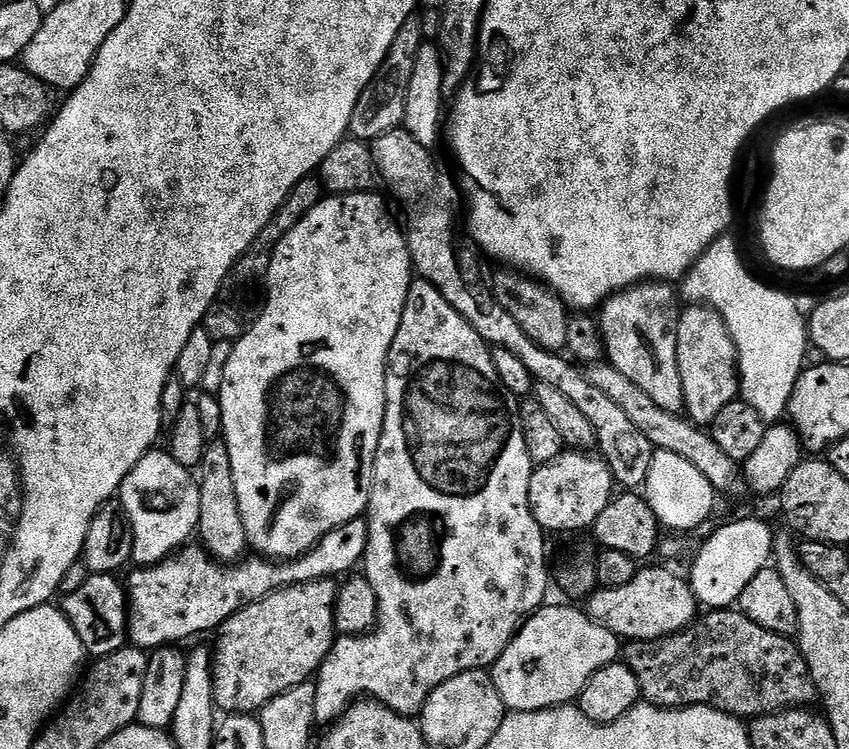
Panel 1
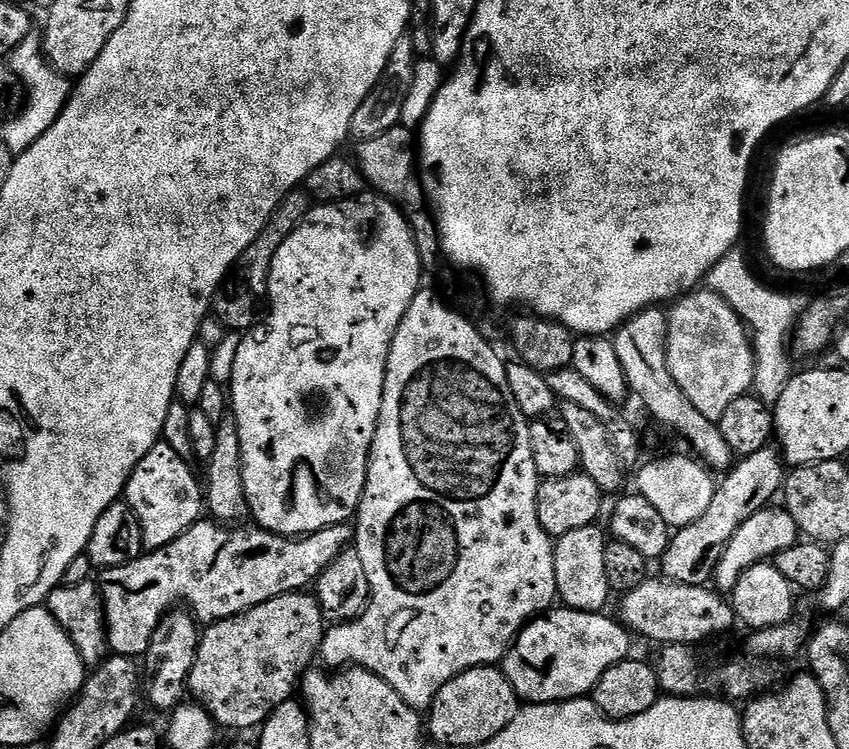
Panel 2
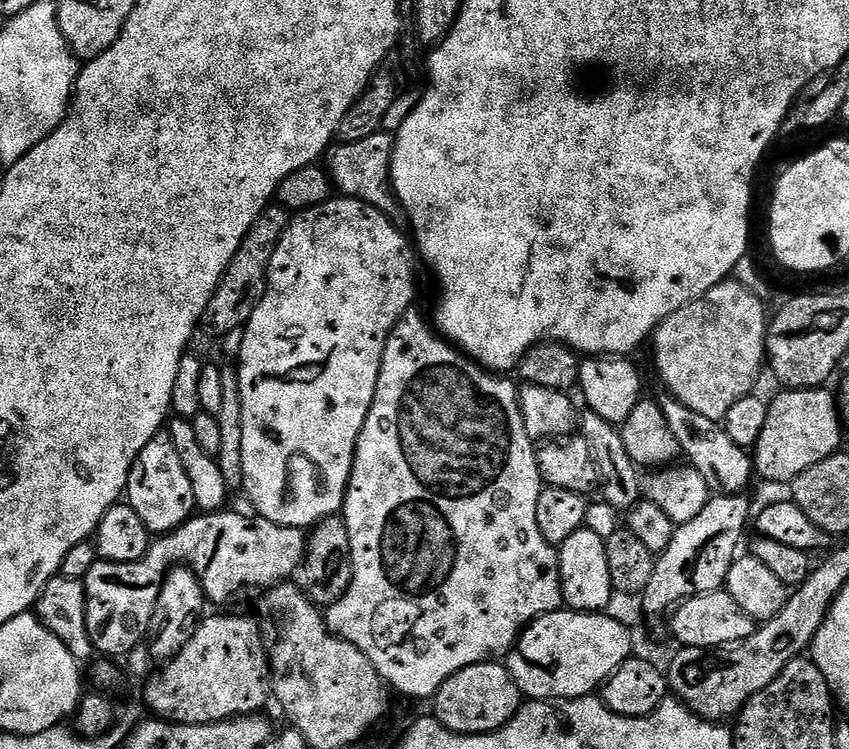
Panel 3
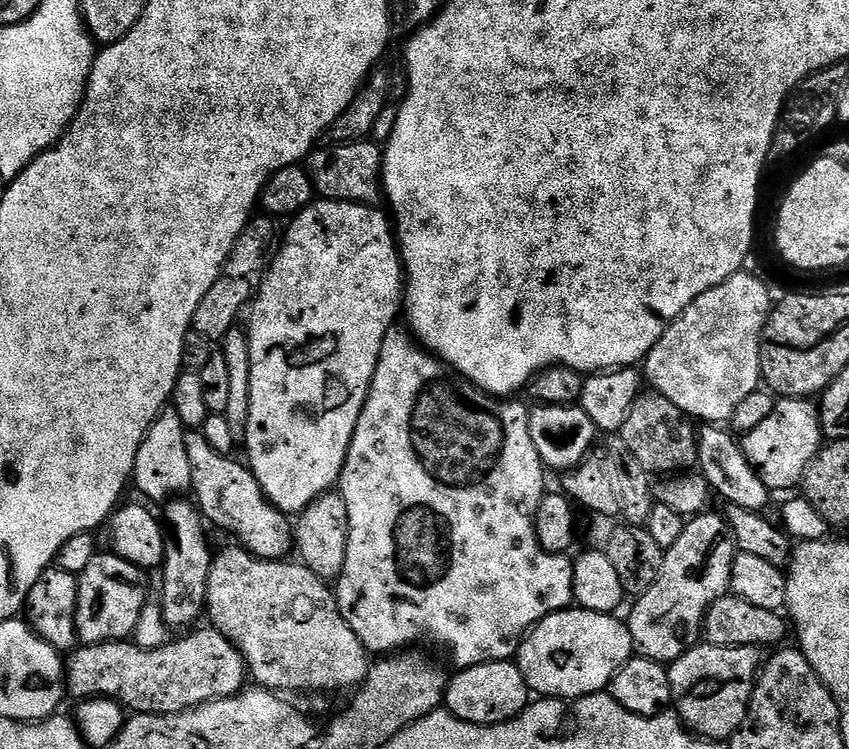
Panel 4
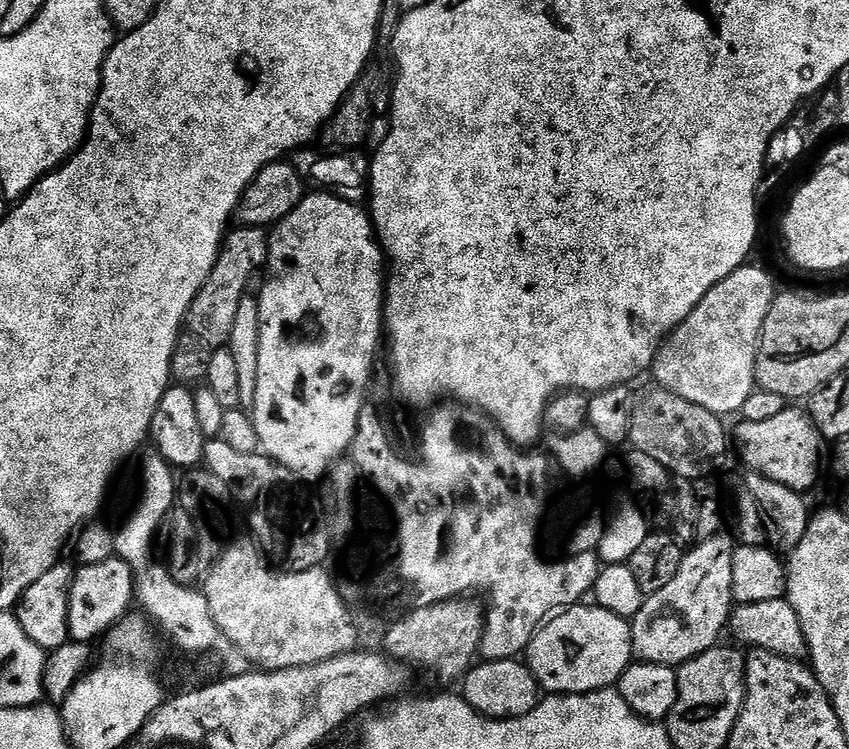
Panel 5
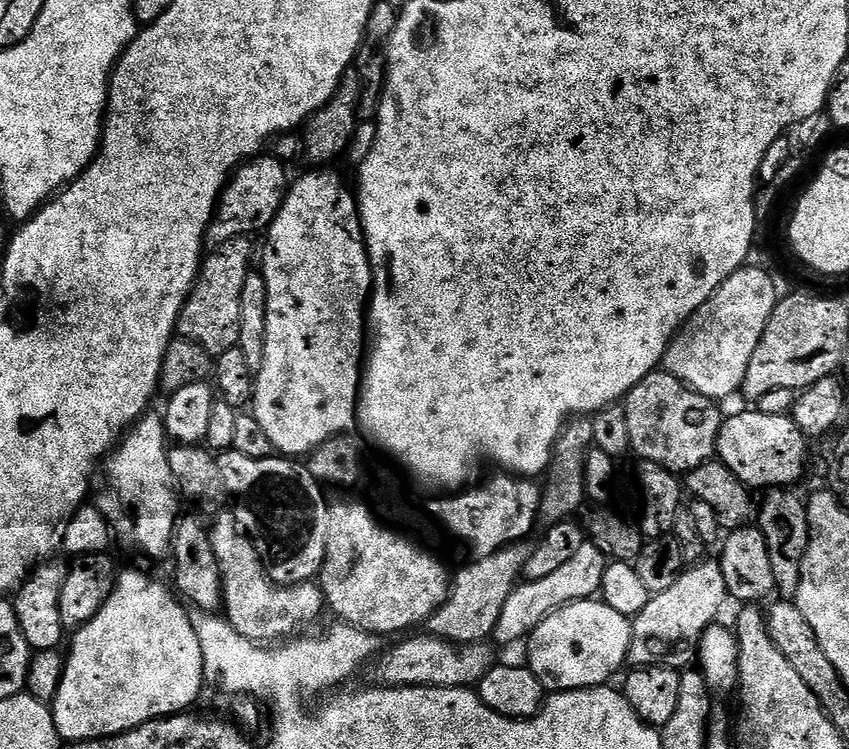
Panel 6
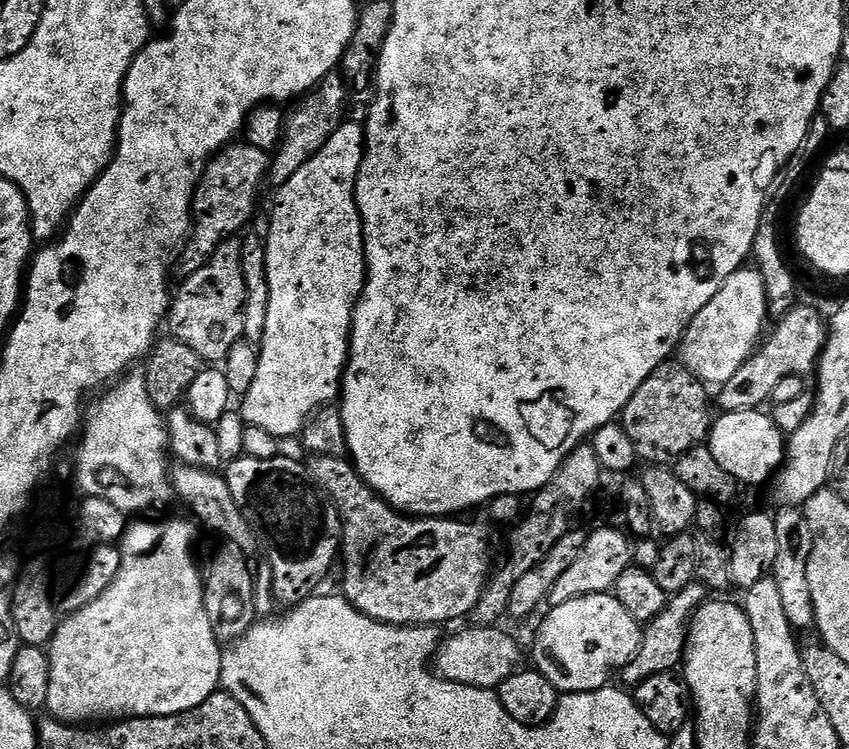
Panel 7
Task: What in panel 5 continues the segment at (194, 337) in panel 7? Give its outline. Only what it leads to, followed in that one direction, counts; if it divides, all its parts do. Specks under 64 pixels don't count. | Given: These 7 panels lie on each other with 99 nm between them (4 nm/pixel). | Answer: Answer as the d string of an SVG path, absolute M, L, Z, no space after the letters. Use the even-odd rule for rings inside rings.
M236 226L225 235L224 246L216 260L206 286L194 298L186 317L186 328L213 350L223 348L234 330L234 318L238 315L238 306L249 291L248 283L256 271L265 267L268 258L269 233L263 228Z

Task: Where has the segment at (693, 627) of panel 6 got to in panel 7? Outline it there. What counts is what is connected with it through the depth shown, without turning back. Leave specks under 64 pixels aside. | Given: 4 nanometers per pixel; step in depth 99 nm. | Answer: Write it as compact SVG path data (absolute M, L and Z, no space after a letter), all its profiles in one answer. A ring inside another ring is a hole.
M694 582L686 590L675 593L667 601L662 612L643 625L638 650L633 654L632 661L619 669L618 680L619 676L621 680L619 683L624 686L635 686L646 682L646 678L654 678L654 674L679 669L684 658L684 643L688 640L688 625L692 614L701 604L705 603L705 600L706 589L699 582Z

